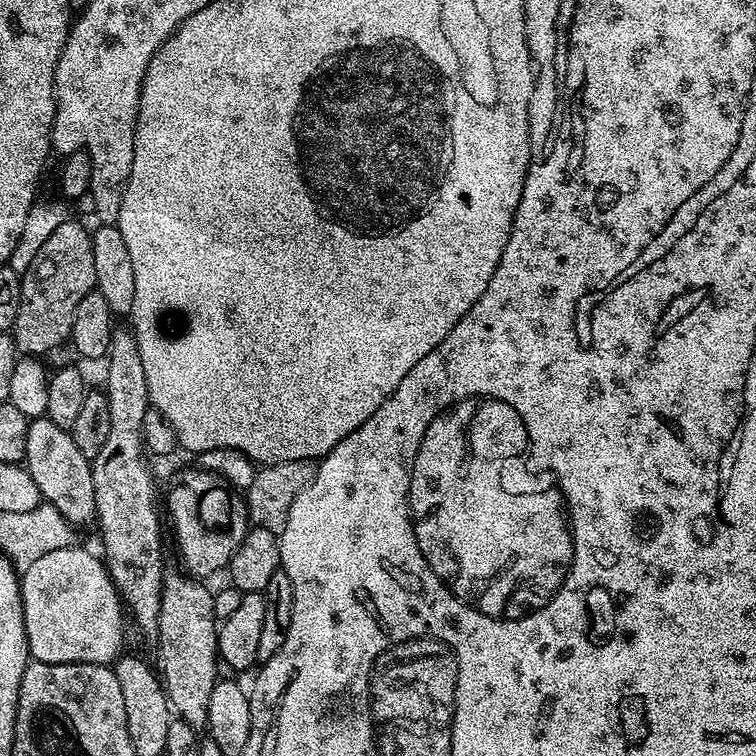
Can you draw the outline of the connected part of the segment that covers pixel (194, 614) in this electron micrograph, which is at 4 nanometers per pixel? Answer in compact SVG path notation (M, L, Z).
M177 570L177 572L169 571L164 578L164 589L160 595L160 625L158 626L158 645L160 644L160 666L158 664L158 672L162 677L162 683L164 685L164 692L168 695L169 705L179 719L187 722L194 731L203 733L208 726L208 711L210 710L210 694L214 694L214 686L218 679L218 673L216 673L216 664L218 668L218 653L216 650L216 633L218 631L218 621L214 614L214 592L213 589L208 589L207 583L201 582L199 579L193 578L183 571Z

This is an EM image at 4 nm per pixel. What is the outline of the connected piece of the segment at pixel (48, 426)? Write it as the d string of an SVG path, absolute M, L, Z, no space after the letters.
M47 418L29 419L26 430L26 454L22 461L23 467L28 469L30 478L34 478L34 486L38 486L41 497L47 503L53 504L62 518L66 518L69 524L79 526L79 524L92 524L96 518L96 503L94 502L94 478L92 477L92 461L74 446L74 438L71 431L62 426L58 426Z

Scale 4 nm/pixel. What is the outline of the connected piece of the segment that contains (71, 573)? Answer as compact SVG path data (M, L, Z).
M73 546L70 548L63 548L62 550L53 550L51 554L45 554L43 558L38 558L38 562L34 562L34 566L30 566L30 570L26 570L20 576L20 593L22 594L22 610L24 611L24 625L26 626L26 638L28 639L28 655L32 660L41 660L42 662L46 662L47 664L107 664L111 665L113 661L115 661L116 657L121 655L125 651L124 648L124 620L126 624L126 616L122 611L122 600L117 593L116 587L114 586L114 582L110 578L110 574L108 573L107 567L101 559L99 555L96 556L92 552L87 552L86 549L80 548L81 546Z

